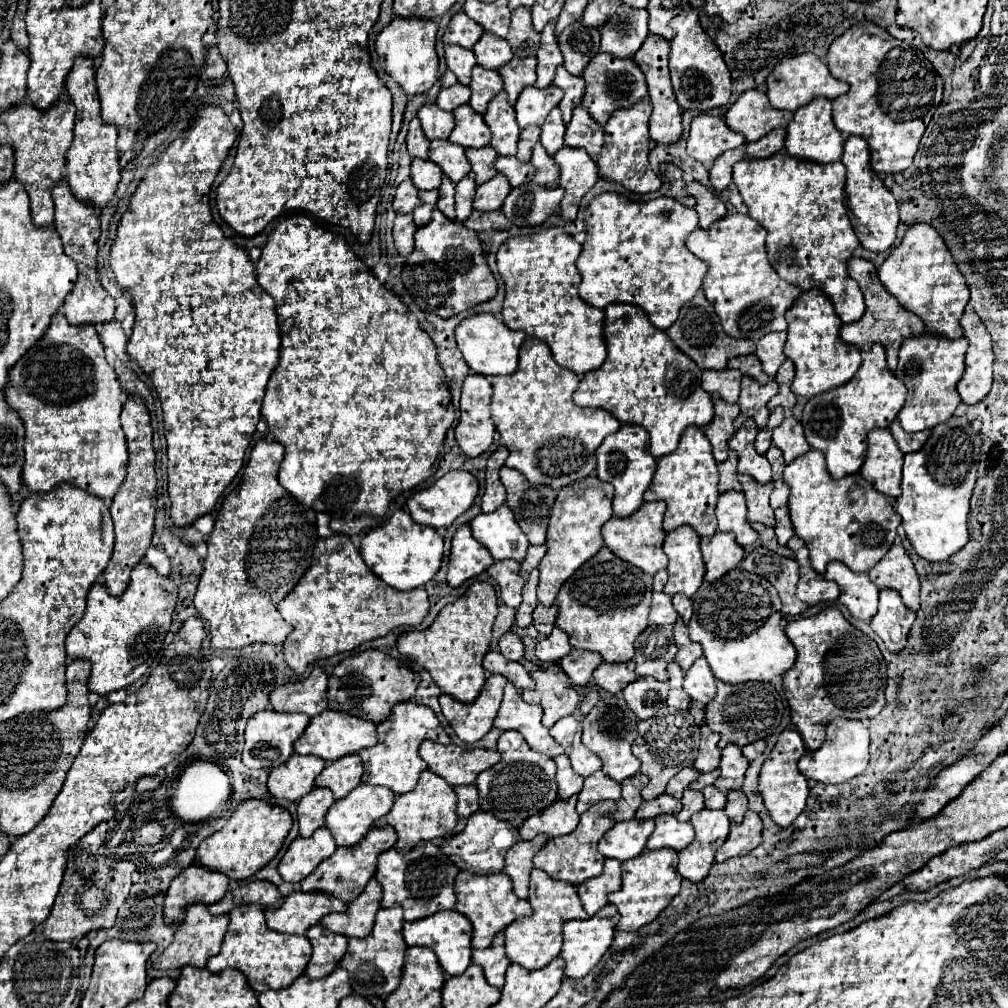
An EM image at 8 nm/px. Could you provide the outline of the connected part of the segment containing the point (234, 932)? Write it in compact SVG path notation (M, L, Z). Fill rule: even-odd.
M257 905L235 907L229 913L229 919L231 921L229 921L221 951L207 963L209 971L217 973L227 967L237 969L247 977L255 993L289 987L293 979L305 971L305 965L311 955L311 943L305 935L285 935L285 933L271 931L265 923L263 909Z

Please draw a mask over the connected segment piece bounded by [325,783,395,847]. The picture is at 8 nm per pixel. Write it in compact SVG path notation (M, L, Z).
M361 783L349 795L345 795L343 799L339 799L339 801L333 803L333 807L325 815L325 825L333 833L333 837L335 837L335 841L337 841L339 847L355 845L371 829L371 825L373 825L375 819L379 819L379 817L383 817L383 815L387 815L391 811L393 801L395 801L395 793L389 791L387 787L373 787L373 785Z

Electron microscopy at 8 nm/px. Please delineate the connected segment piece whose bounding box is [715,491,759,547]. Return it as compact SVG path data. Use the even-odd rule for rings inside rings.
M739 491L721 493L715 515L719 521L719 529L733 531L735 539L741 547L753 545L757 541L759 533L747 523L747 505L745 505L743 493L739 493Z

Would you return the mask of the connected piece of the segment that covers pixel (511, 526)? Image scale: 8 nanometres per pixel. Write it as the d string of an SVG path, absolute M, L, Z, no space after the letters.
M501 505L493 513L479 513L469 525L473 537L491 551L495 561L523 561L529 541L507 505Z

